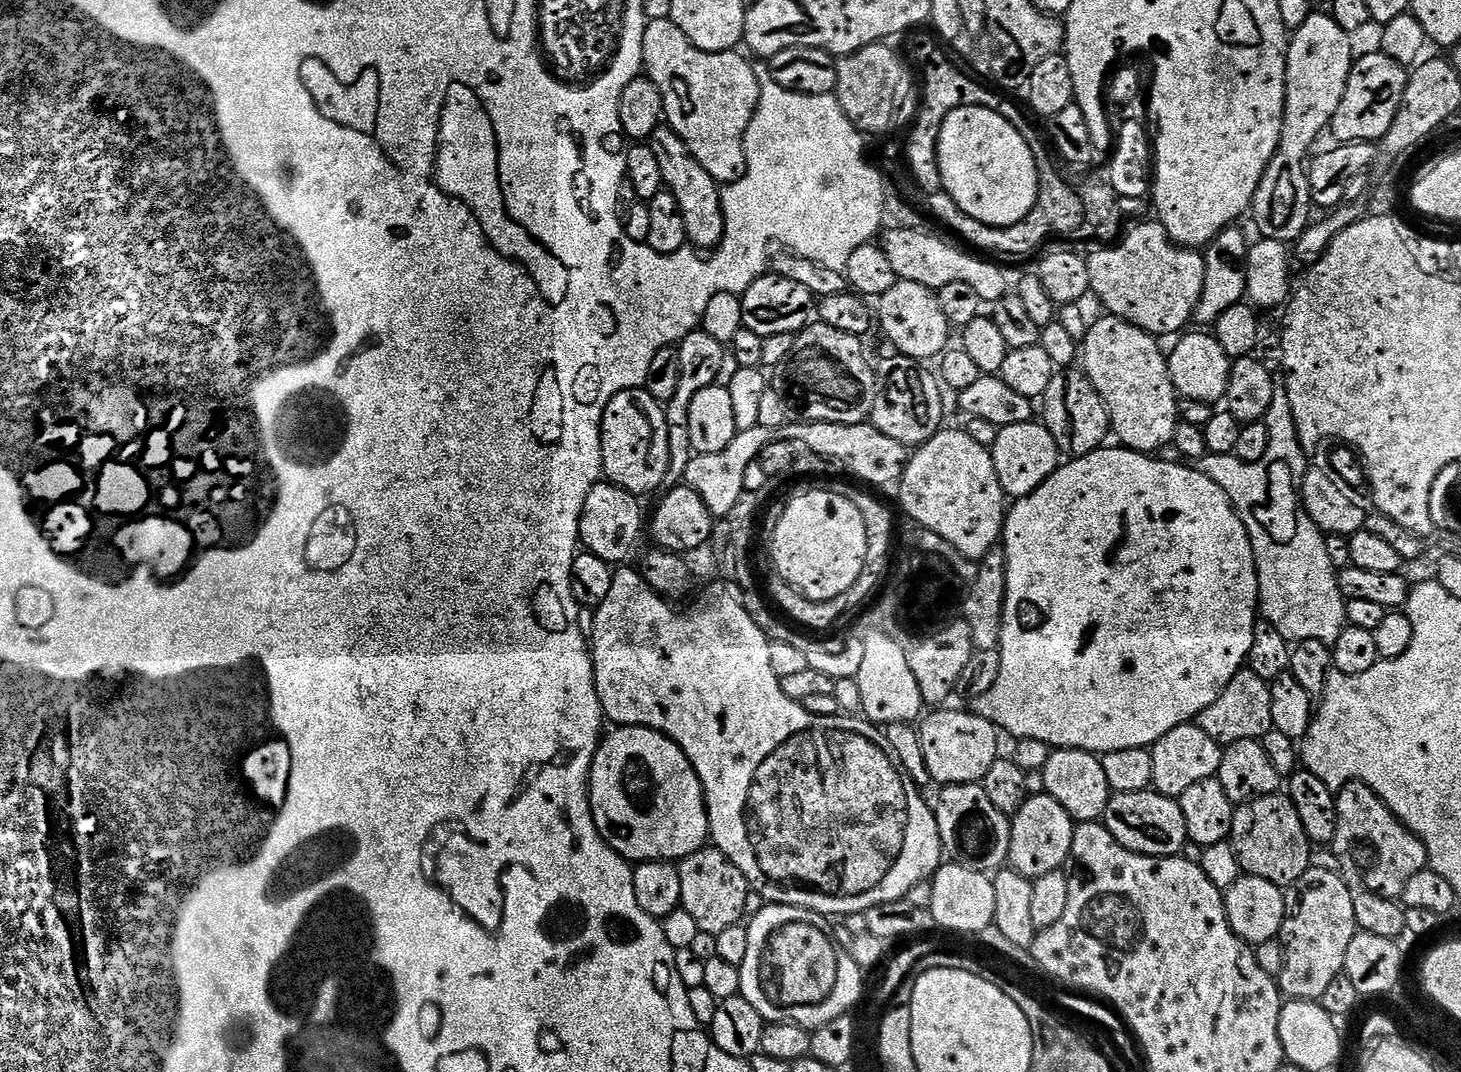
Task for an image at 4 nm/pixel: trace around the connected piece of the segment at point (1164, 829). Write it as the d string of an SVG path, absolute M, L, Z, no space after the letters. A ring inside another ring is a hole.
M1156 790L1113 795L1108 801L1108 811L1102 817L1102 823L1114 834L1117 842L1144 856L1179 856L1185 851L1183 848L1190 844L1179 799L1159 796Z

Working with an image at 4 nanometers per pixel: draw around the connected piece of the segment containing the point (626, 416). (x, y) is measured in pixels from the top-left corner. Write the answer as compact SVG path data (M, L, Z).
M620 392L606 406L604 420L600 423L600 445L602 446L602 458L604 459L603 475L608 476L613 485L618 488L627 488L633 494L648 494L653 491L652 482L648 484L648 478L652 478L652 466L650 458L656 446L656 420L636 420L632 412L626 412L630 406L636 410L638 396L627 396Z

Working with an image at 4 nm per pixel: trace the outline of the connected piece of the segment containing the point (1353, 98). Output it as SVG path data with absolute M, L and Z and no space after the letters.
M1375 50L1369 56L1360 56L1352 65L1341 105L1331 120L1330 132L1337 136L1336 140L1346 145L1357 141L1380 142L1382 138L1385 139L1400 112L1408 79L1406 68L1380 50Z

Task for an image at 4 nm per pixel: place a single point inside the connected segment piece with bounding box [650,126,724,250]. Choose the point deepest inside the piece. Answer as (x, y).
(699, 196)

